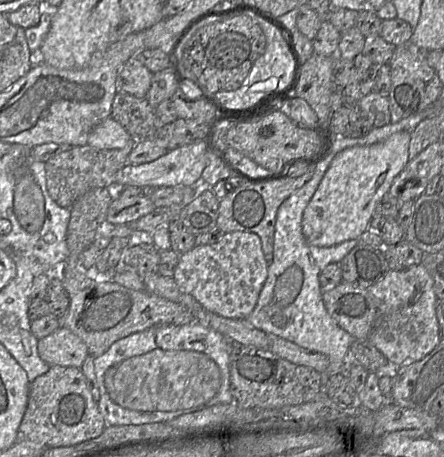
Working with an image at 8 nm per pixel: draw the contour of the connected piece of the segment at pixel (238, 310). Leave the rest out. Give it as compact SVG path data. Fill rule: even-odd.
M236 231L225 233L213 244L194 246L181 254L173 279L182 292L193 296L206 310L221 317L246 320L257 304L268 265L260 237Z

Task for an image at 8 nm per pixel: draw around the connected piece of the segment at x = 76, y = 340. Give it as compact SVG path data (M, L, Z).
M60 326L50 335L38 340L39 357L50 366L81 368L89 355L81 338Z

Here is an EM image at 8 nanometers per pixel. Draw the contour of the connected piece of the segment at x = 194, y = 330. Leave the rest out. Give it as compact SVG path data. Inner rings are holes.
M200 323L156 325L131 334L94 358L100 392L99 410L107 426L139 425L170 420L216 404L233 404L230 391L230 355L233 341Z

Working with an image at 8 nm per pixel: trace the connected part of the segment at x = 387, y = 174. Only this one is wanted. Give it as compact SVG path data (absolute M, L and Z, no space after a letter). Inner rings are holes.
M400 131L384 141L349 147L334 156L303 213L302 233L310 245L331 247L359 239L369 228L377 204L410 161L410 139L411 132Z

